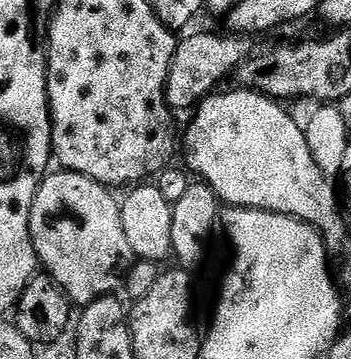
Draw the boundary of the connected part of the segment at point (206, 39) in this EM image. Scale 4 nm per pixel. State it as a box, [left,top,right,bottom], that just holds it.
[167,32,253,111]

